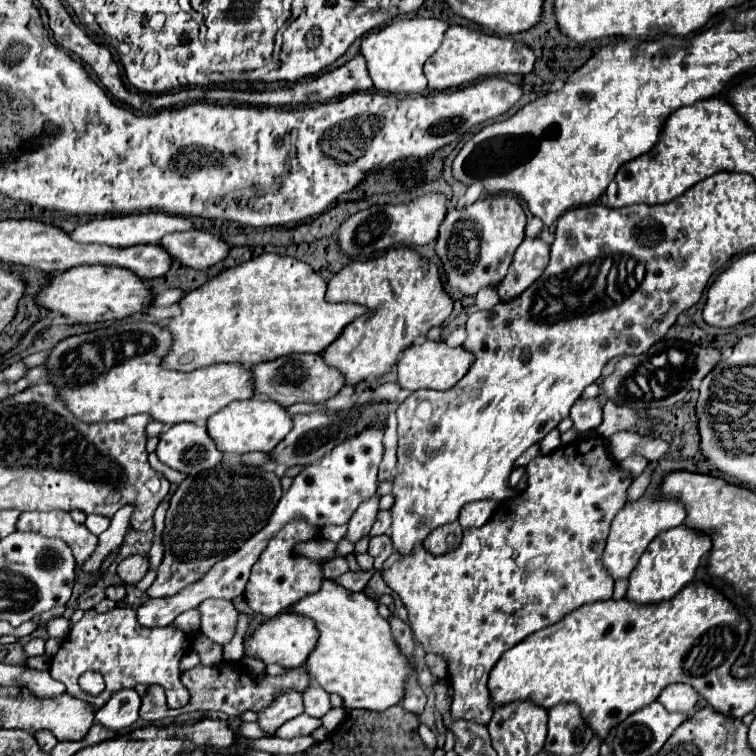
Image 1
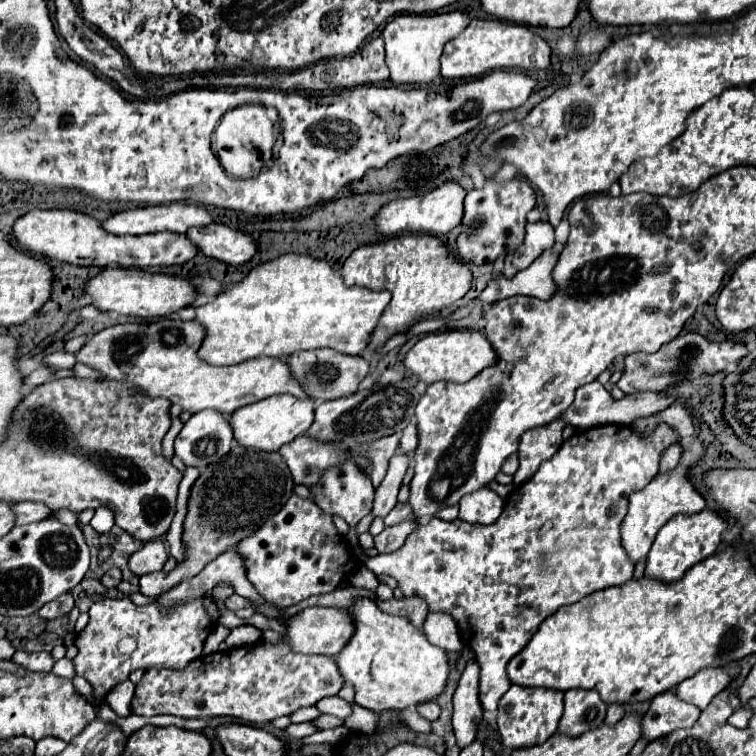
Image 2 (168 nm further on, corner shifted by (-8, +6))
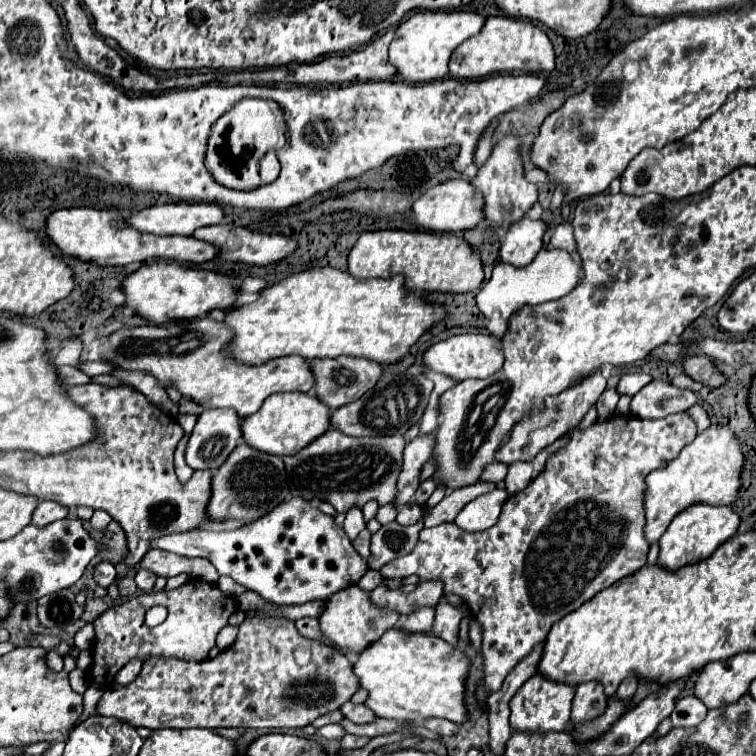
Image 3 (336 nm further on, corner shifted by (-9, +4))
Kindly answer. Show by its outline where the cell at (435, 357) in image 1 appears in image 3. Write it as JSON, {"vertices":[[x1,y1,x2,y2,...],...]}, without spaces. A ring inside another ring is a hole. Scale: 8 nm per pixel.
{"vertices":[[460,334,460,336,450,336,446,340,440,340,432,344,424,354,422,362,426,368,446,374,452,380,464,380,464,378,488,378,494,372,498,372,504,364,504,352,502,352,502,342,494,336,484,336,484,334]]}

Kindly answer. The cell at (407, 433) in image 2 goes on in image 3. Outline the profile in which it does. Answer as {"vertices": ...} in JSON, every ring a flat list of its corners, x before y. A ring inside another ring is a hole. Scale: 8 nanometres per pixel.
{"vertices":[[428,406,418,424,420,434,432,434,436,430,436,426,438,426,438,410,436,410,436,406]]}

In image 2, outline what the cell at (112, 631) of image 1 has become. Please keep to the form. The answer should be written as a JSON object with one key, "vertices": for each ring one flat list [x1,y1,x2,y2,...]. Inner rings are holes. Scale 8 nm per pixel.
{"vertices":[[127,596,97,600,89,608,89,624,75,640,79,654,73,658,73,664,77,676,83,676,95,688,95,698,105,698,113,686,127,680,137,668,183,668,201,656,213,624,203,608,203,598,179,604,165,614,159,608,157,602,135,606]]}

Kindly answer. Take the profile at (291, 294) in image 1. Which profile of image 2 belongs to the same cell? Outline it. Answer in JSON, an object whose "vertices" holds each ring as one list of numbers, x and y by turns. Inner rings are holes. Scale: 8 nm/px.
{"vertices":[[285,254,277,260,255,266,239,284,229,286,211,304,197,308,197,322,205,328,205,340,199,348,199,358,213,366,231,366,259,356,287,358,299,350,331,348,341,354,359,356,369,346,371,334,387,308,391,294,373,292,363,286,345,286,343,278,325,262,301,254]]}

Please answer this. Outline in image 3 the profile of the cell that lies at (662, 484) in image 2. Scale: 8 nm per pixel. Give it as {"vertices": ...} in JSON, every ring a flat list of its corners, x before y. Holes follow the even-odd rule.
{"vertices":[[710,426,702,434,696,436,692,444,688,444,678,458,674,458,662,470,654,470,646,476,644,490,644,538,654,544,664,534,672,518,686,510,692,504,710,504,710,506,726,506,730,504,740,488,740,470,742,470,742,450,738,448,738,438,730,428]]}

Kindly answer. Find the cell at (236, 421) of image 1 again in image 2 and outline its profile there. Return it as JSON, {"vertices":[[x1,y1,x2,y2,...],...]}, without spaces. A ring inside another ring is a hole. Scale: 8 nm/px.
{"vertices":[[279,394,273,398,259,400,257,404,243,406,231,414,231,428,235,434,235,440,243,446,255,448,255,450,265,450,265,452,275,452,283,444,289,444,297,436,303,436,305,430,313,424,313,412,315,412,315,400,311,398,297,398,289,394]]}

